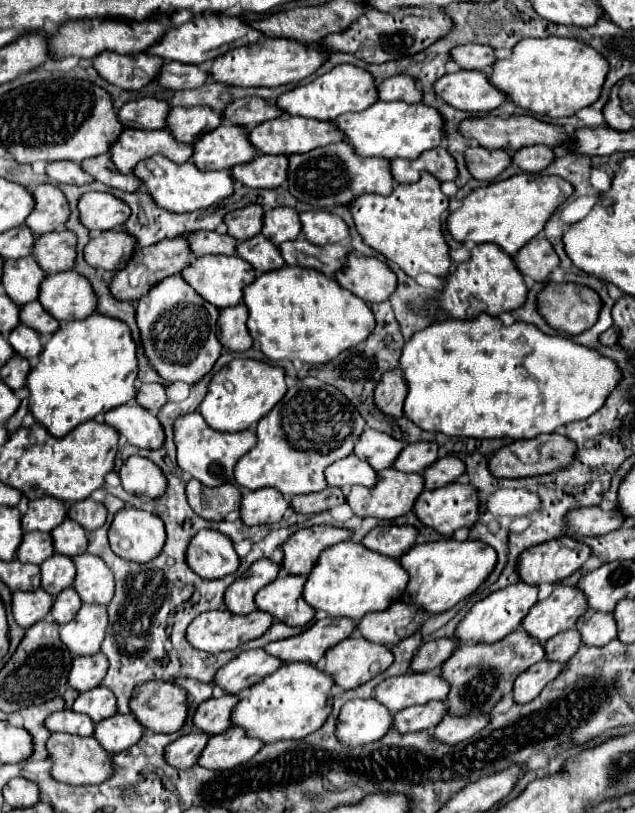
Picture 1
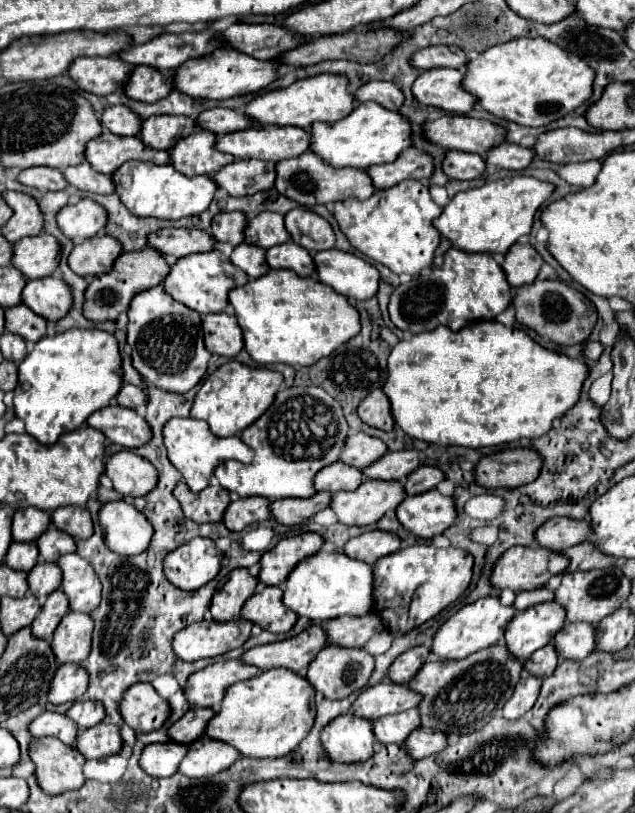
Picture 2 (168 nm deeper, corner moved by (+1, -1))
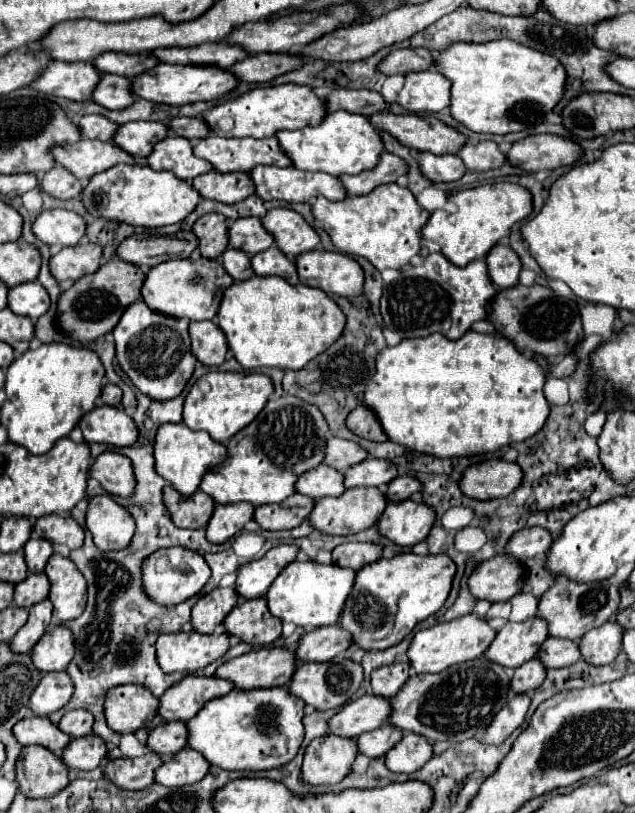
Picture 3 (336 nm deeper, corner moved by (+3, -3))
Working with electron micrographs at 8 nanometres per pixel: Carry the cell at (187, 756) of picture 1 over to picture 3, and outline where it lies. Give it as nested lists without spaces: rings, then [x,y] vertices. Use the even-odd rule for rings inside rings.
[[[146,752],[138,758],[110,760],[102,776],[122,790],[144,790],[154,784],[154,770],[162,764],[162,758],[154,752]]]

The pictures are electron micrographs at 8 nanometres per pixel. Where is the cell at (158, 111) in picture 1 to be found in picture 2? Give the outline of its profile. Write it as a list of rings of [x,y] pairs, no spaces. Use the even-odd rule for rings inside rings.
[[[106,106],[100,122],[118,136],[138,136],[142,130],[142,118],[128,106]]]

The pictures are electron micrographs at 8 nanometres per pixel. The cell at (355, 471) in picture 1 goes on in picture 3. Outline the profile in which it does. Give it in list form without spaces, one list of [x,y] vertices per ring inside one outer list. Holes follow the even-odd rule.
[[[320,464],[320,468],[304,472],[296,482],[296,492],[310,496],[314,500],[326,498],[326,496],[340,496],[344,490],[346,488],[344,488],[342,472],[336,472],[326,464]]]

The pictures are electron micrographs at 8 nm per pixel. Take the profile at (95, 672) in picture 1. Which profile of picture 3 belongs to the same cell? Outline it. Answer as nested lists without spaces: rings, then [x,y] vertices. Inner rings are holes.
[[[66,672],[44,674],[36,690],[30,696],[30,708],[36,716],[50,716],[52,712],[64,708],[72,698],[72,680]]]

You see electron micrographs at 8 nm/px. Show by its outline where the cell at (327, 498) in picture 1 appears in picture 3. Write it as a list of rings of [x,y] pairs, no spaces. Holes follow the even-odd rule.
[[[292,494],[280,504],[264,504],[254,510],[254,520],[262,530],[292,530],[308,518],[314,500],[302,494]]]

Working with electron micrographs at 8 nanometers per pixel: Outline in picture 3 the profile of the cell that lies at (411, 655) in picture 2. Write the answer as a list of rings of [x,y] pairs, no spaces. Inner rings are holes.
[[[388,664],[382,668],[376,668],[372,672],[372,694],[390,700],[408,680],[410,666],[408,664]]]

